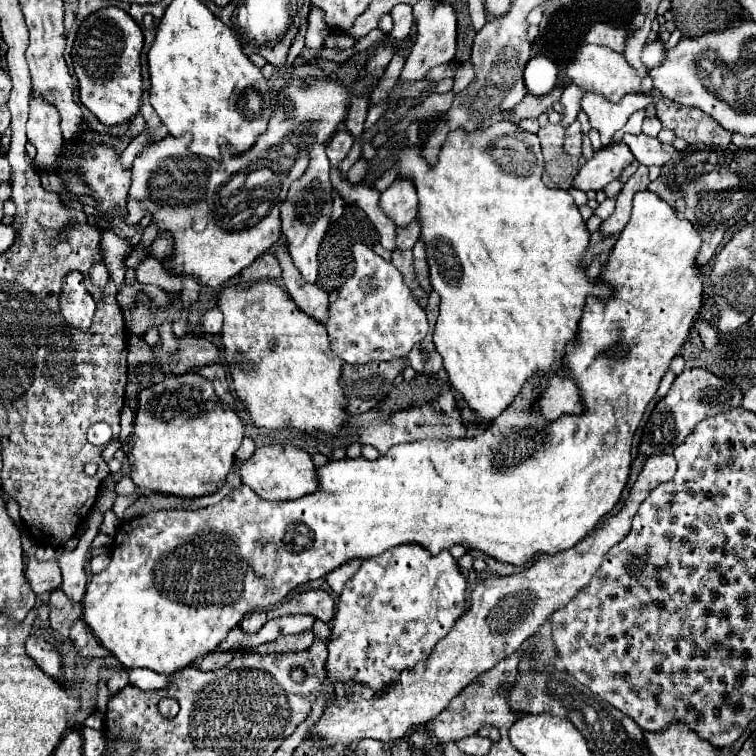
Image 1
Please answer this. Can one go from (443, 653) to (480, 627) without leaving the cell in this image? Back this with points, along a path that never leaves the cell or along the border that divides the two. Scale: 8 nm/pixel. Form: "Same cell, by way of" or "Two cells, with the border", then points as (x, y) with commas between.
Same cell, by way of (454, 645)

